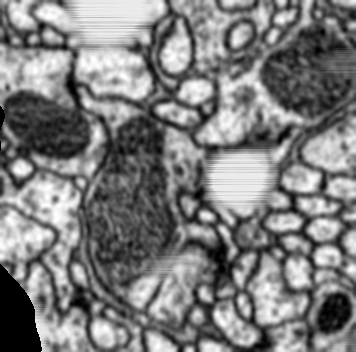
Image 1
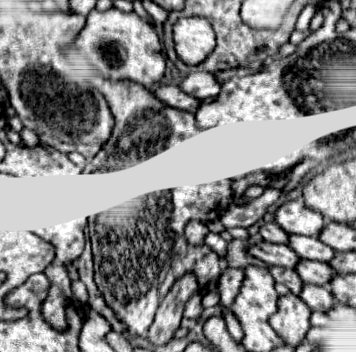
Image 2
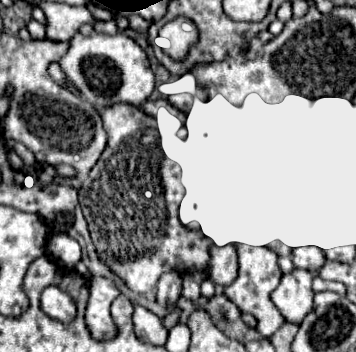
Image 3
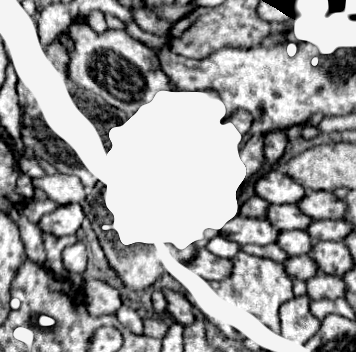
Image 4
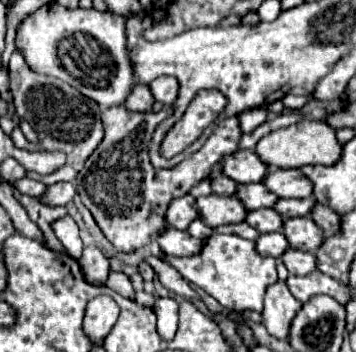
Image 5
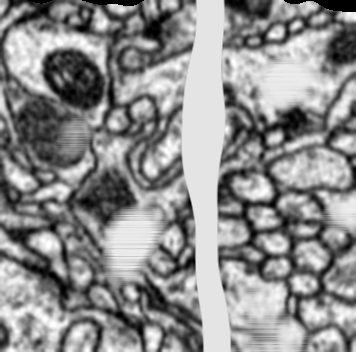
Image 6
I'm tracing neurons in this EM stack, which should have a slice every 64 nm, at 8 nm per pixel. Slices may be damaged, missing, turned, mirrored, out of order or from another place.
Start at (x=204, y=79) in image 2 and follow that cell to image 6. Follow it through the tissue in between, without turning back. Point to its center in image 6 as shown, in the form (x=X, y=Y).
(x=143, y=111)

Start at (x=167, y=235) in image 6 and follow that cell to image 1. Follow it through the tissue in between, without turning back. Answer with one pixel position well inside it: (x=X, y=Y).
(x=189, y=204)

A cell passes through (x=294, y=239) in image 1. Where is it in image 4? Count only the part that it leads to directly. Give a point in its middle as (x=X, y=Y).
(x=274, y=252)

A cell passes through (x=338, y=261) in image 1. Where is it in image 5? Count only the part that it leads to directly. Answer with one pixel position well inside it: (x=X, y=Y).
(x=275, y=245)

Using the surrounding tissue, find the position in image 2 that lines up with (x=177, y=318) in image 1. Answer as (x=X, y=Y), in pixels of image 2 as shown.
(x=168, y=343)

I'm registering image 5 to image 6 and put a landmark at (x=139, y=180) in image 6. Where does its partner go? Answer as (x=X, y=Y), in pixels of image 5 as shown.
(x=148, y=160)

